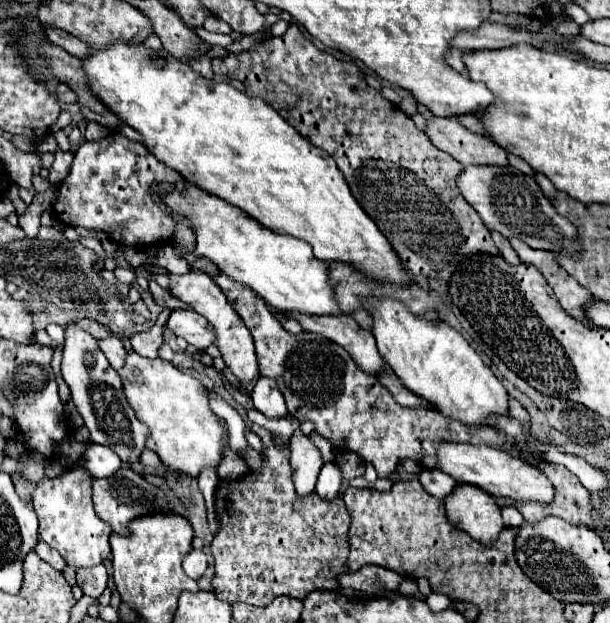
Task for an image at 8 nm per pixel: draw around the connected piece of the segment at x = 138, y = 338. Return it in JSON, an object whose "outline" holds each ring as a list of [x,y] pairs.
{"outline":[[[165,309],[160,313],[156,325],[148,331],[142,331],[140,333],[134,333],[130,335],[130,343],[132,343],[132,349],[142,355],[142,357],[148,357],[148,359],[156,359],[158,357],[158,349],[163,343],[163,327],[170,316],[171,310]]]}

